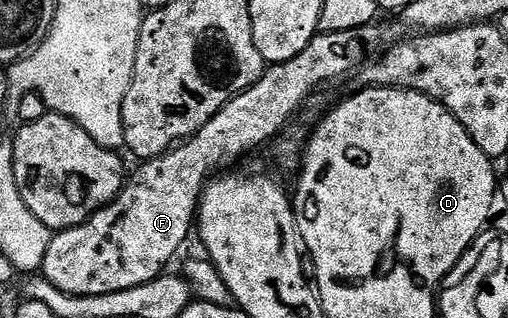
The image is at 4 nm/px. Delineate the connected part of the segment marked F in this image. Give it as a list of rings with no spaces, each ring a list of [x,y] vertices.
[[[379,26],[317,33],[313,41],[309,41],[309,45],[301,49],[301,53],[297,53],[297,57],[284,63],[270,64],[253,86],[234,95],[214,117],[201,125],[201,129],[197,129],[197,133],[193,133],[156,159],[140,162],[139,172],[132,179],[130,176],[126,180],[123,190],[112,203],[96,211],[81,225],[52,234],[51,244],[41,268],[42,278],[70,295],[100,295],[117,293],[121,289],[133,289],[164,274],[168,270],[167,262],[178,253],[179,246],[187,239],[187,234],[190,231],[192,234],[199,200],[203,197],[203,188],[207,186],[209,176],[220,169],[232,168],[229,166],[238,159],[245,158],[254,147],[267,142],[270,144],[280,134],[278,131],[306,105],[307,98],[318,87],[323,87],[334,79],[343,79],[350,71],[358,72],[368,62],[367,43],[371,47],[380,46],[379,48],[390,44],[390,29]]]

